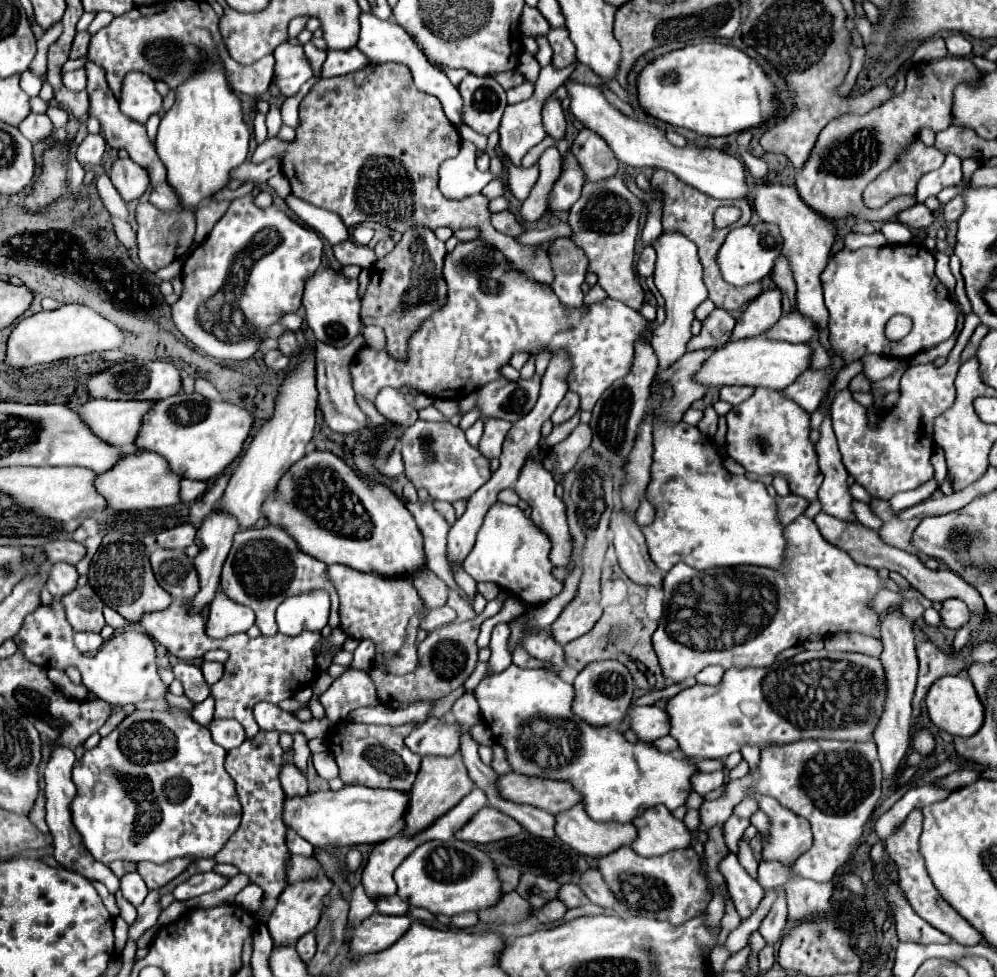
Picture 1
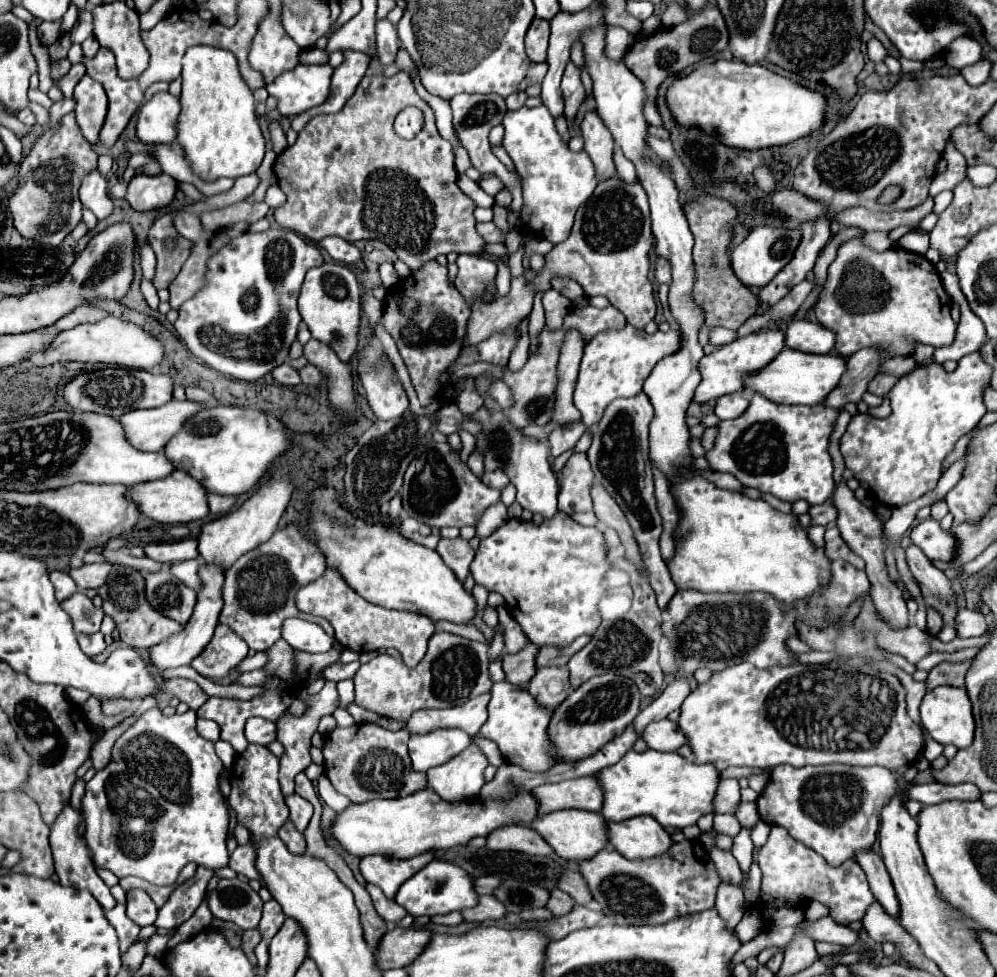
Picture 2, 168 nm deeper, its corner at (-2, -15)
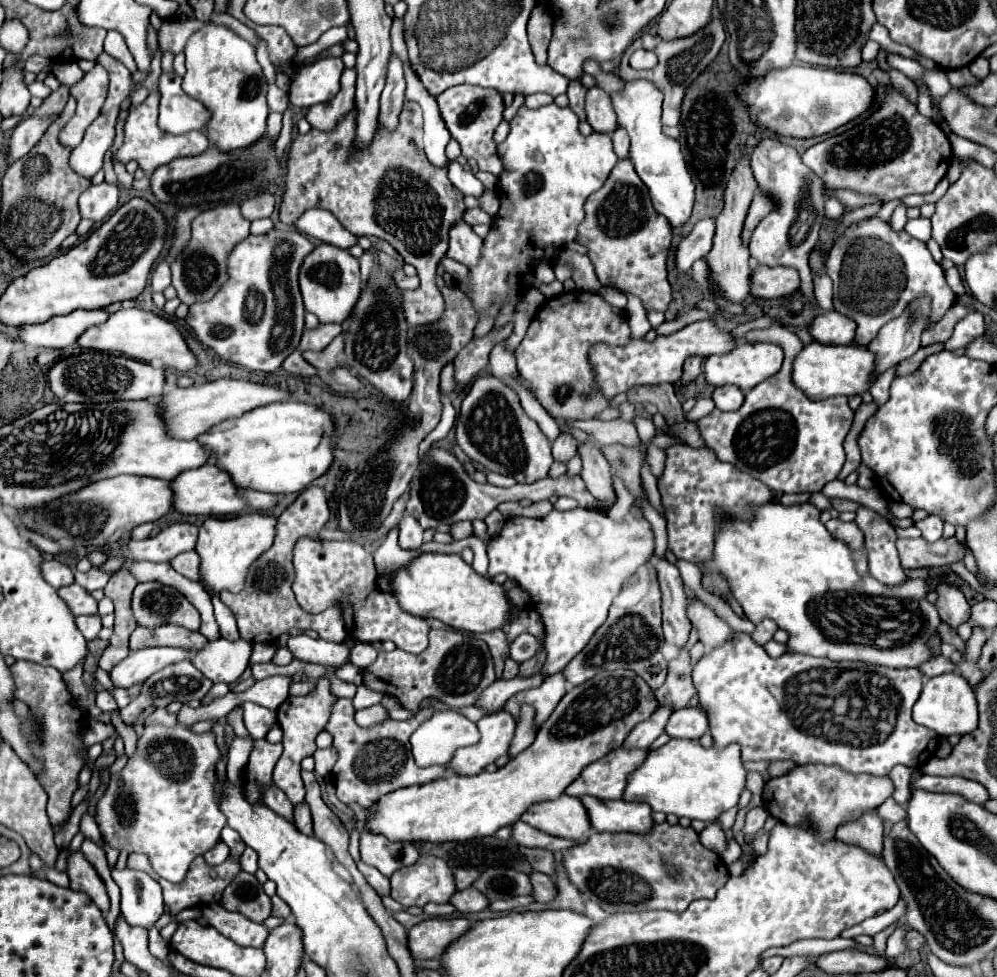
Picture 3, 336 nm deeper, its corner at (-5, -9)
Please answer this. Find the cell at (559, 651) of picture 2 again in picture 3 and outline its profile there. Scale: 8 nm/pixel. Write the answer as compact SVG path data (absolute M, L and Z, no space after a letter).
M541 651L539 655L523 661L523 663L521 663L521 669L519 669L519 677L531 677L533 673L539 673L543 661L545 661L545 653L543 653L543 651Z

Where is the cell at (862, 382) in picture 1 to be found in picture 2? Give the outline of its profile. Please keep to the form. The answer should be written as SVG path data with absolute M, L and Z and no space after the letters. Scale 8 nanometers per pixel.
M878 373L870 383L868 383L868 391L874 393L874 395L886 395L894 385L896 385L898 377L894 375L888 375L888 373Z

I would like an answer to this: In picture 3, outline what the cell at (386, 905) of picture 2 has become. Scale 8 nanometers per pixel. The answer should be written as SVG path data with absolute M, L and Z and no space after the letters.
M357 861L357 869L363 873L363 877L369 881L369 885L379 893L379 895L389 895L391 889L389 889L389 879L385 875L381 875L375 867L369 867L365 865L363 861Z

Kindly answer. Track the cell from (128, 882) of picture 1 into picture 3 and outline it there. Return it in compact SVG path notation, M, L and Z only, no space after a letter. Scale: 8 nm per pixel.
M113 869L113 881L121 889L121 915L129 925L151 929L163 915L161 885L143 871Z

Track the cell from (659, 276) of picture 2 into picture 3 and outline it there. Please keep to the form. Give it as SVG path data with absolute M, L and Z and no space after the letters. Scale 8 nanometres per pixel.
M709 217L709 219L703 219L699 221L693 231L681 239L679 247L677 247L677 269L679 271L689 271L691 265L705 257L711 249L711 239L715 235L715 217Z

